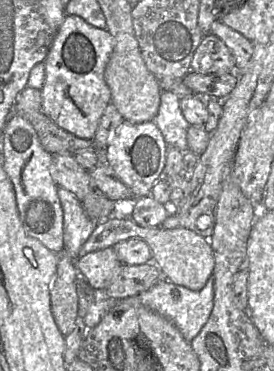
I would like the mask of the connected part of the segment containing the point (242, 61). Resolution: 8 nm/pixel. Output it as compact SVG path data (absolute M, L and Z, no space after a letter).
M221 19L212 23L210 33L218 36L231 50L236 64L236 72L245 70L252 58L254 43L223 23Z

